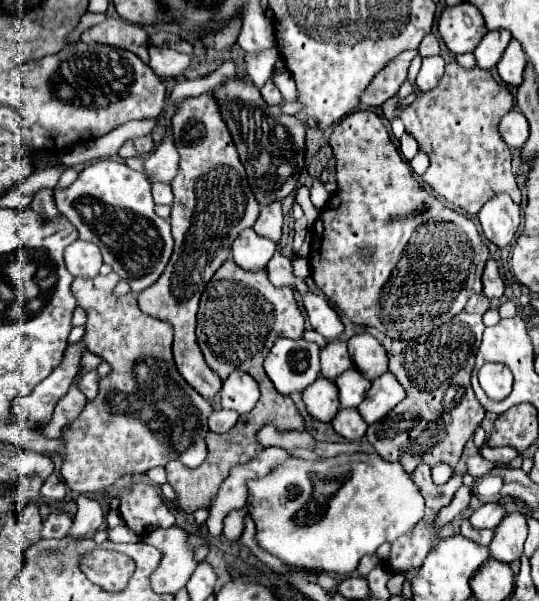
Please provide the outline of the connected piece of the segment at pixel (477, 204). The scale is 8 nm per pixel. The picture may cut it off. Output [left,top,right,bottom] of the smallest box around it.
[383,62,521,214]

